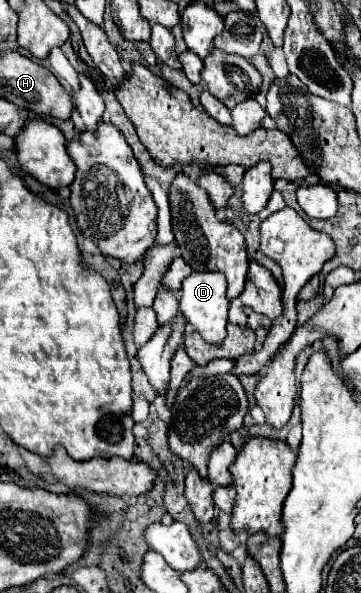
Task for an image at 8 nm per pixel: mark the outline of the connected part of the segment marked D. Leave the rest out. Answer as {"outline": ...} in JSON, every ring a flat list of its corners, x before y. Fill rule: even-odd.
{"outline":[[192,272,180,288,180,310,186,320,194,326,194,330,206,342,220,342,226,338,228,324,228,298,226,298,226,278,222,272]]}

